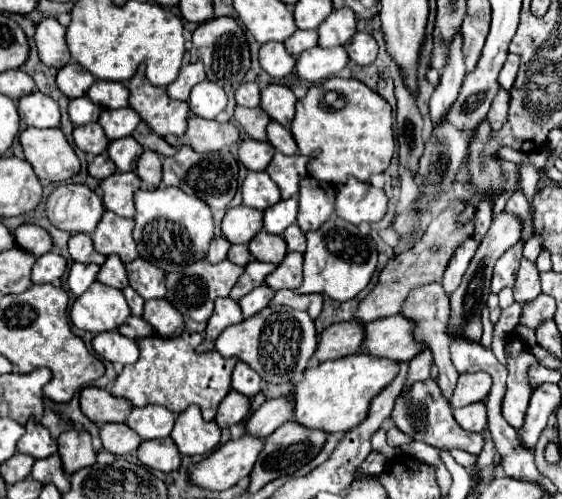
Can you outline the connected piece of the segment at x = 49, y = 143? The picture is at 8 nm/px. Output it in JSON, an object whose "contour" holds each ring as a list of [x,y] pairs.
{"contour":[[[28,127],[20,133],[20,145],[40,181],[60,183],[80,171],[80,159],[60,128]]]}

